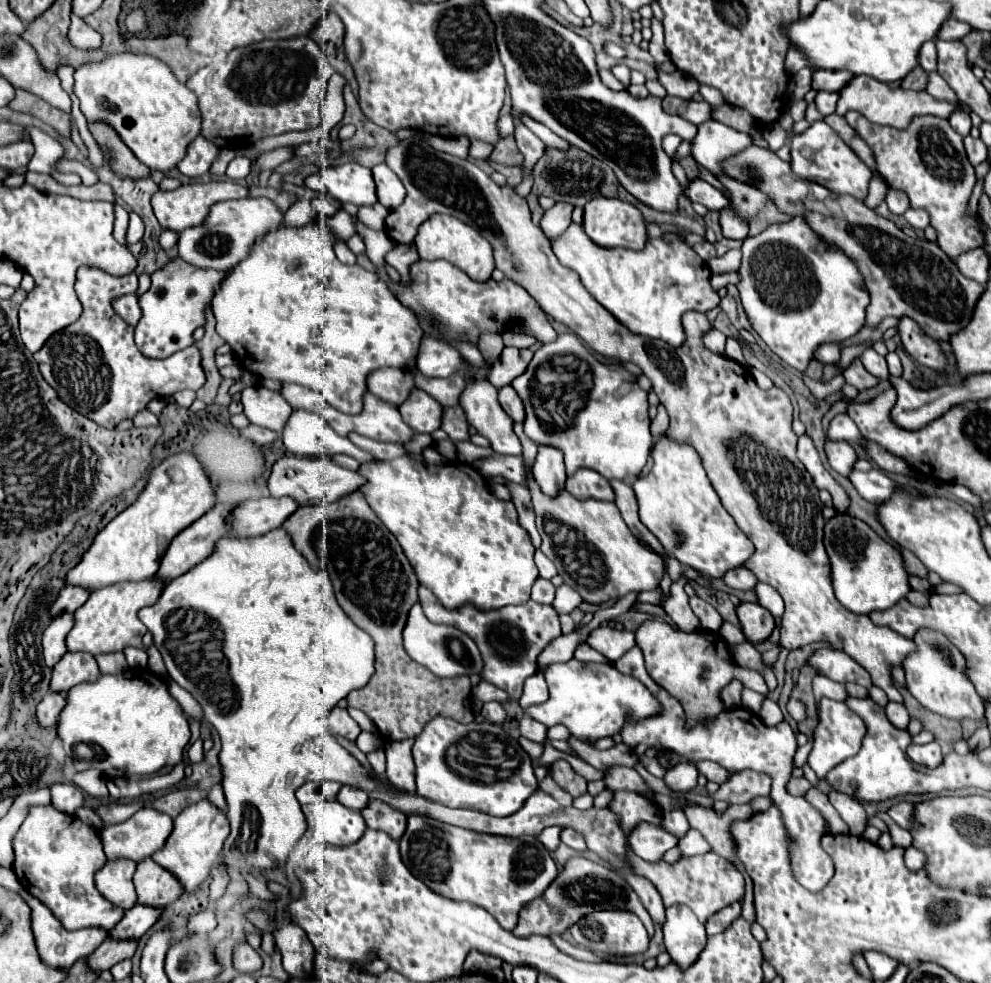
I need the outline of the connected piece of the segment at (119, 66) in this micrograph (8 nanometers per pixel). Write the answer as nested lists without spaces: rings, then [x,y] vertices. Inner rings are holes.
[[[114,53],[74,71],[74,95],[88,123],[106,123],[118,131],[130,151],[150,169],[168,173],[200,133],[196,95],[182,85],[166,63],[146,53]]]

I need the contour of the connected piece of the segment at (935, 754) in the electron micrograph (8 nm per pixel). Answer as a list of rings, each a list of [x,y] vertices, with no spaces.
[[[936,741],[926,743],[926,745],[914,745],[914,743],[910,743],[910,747],[908,747],[906,753],[918,765],[938,767],[942,763],[942,751],[940,751],[940,745]]]

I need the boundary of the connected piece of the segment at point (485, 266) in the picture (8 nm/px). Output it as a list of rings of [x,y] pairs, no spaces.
[[[432,215],[426,223],[422,223],[414,239],[414,245],[418,249],[420,259],[428,259],[428,261],[444,259],[456,265],[458,269],[462,269],[474,281],[488,281],[494,271],[494,257],[490,243],[482,235],[478,235],[478,231],[474,231],[472,227],[450,215]]]

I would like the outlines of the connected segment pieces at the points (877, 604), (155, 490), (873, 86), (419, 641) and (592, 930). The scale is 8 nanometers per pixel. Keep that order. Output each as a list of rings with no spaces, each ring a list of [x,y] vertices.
[[[836,515],[824,527],[824,545],[832,563],[832,585],[836,599],[856,615],[868,615],[876,609],[888,609],[910,591],[908,573],[900,553],[882,541],[864,521],[852,515]]]
[[[194,453],[166,457],[150,471],[148,483],[138,499],[100,531],[94,545],[86,551],[86,557],[68,573],[66,583],[94,591],[118,581],[142,581],[152,577],[158,571],[170,541],[214,507],[214,503],[216,487]]]
[[[858,75],[854,77],[842,91],[840,91],[840,101],[836,105],[836,113],[844,116],[848,109],[854,109],[862,115],[866,115],[866,119],[870,119],[872,123],[878,125],[888,125],[888,127],[898,127],[898,129],[906,129],[910,125],[910,119],[914,119],[914,115],[934,115],[940,119],[948,119],[954,111],[966,111],[970,113],[972,109],[966,103],[948,103],[948,101],[936,101],[934,97],[930,97],[924,91],[906,91],[906,89],[890,89],[886,83],[880,83],[876,79],[870,79],[868,75]]]
[[[416,603],[408,615],[408,623],[404,627],[404,649],[408,655],[428,667],[438,677],[460,677],[460,675],[480,675],[482,673],[482,657],[476,643],[462,631],[450,625],[436,625],[428,621],[422,613],[420,603]]]
[[[618,909],[590,913],[582,917],[580,923],[574,923],[570,927],[570,933],[580,947],[590,949],[594,953],[608,953],[608,955],[638,955],[648,949],[648,941],[650,941],[642,921],[630,911],[618,911]]]

